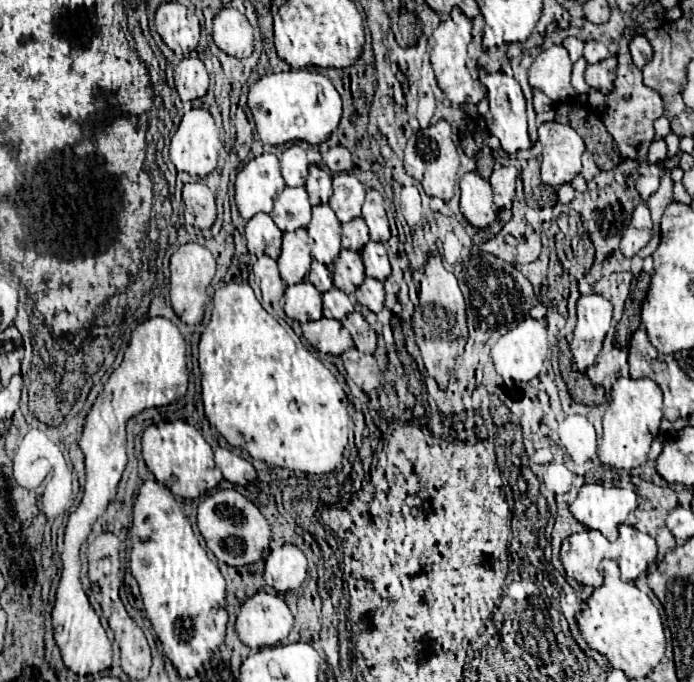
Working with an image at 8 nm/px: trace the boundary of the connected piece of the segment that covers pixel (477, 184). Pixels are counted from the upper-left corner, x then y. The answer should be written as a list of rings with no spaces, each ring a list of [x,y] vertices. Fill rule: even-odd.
[[[468,172],[460,180],[460,210],[474,228],[484,228],[496,219],[493,191],[490,182],[478,172]]]

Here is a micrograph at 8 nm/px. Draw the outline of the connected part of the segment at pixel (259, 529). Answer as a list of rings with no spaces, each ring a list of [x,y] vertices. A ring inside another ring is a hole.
[[[218,490],[206,496],[198,506],[198,530],[206,546],[220,562],[228,566],[246,566],[258,562],[270,542],[270,526],[260,510],[236,490]]]

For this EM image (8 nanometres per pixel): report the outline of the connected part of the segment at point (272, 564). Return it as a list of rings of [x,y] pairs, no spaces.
[[[284,544],[265,559],[264,580],[276,592],[288,592],[302,586],[306,578],[306,556],[300,548]]]

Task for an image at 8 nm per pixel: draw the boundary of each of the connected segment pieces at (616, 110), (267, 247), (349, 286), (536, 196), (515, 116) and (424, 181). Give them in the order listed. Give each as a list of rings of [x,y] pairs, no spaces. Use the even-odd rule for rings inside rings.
[[[628,26],[622,34],[620,48],[616,52],[618,72],[616,72],[616,80],[614,80],[614,90],[606,96],[608,98],[608,110],[606,110],[606,116],[602,116],[602,120],[604,120],[606,130],[612,134],[614,142],[618,144],[618,150],[624,158],[644,160],[646,154],[648,154],[648,146],[654,138],[652,124],[654,124],[656,118],[660,118],[664,114],[664,102],[662,102],[662,96],[654,88],[648,88],[642,82],[642,70],[632,64],[628,44],[630,44],[634,34],[636,34],[636,26]]]
[[[256,214],[246,224],[246,240],[250,254],[268,254],[270,258],[280,256],[280,244],[282,244],[282,232],[274,224],[270,214]]]
[[[342,248],[338,260],[334,262],[334,286],[346,294],[352,294],[364,282],[364,278],[366,276],[360,254]]]
[[[536,158],[528,160],[526,168],[522,170],[522,182],[524,182],[526,204],[530,208],[554,206],[557,203],[555,189],[540,180],[540,162]]]
[[[480,70],[480,82],[486,86],[487,99],[489,101],[489,111],[491,119],[487,122],[489,132],[500,138],[500,144],[506,152],[516,152],[522,148],[530,148],[532,142],[528,138],[528,126],[526,126],[526,100],[522,94],[522,88],[518,80],[504,72],[488,74],[486,70]]]
[[[438,120],[428,128],[416,132],[404,148],[404,168],[406,174],[416,178],[428,196],[450,200],[454,196],[454,186],[458,182],[460,158],[452,140],[452,126],[448,120]]]

